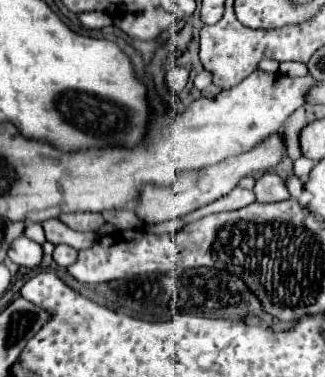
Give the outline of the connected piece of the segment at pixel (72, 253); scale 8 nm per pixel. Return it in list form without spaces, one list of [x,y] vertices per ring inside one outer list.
[[[58,244],[56,250],[54,250],[54,262],[58,266],[64,266],[68,268],[70,264],[74,264],[78,258],[78,252],[72,248],[72,246],[66,246],[66,244]]]

